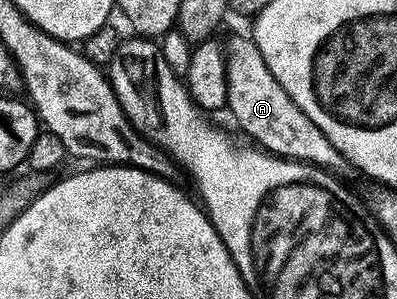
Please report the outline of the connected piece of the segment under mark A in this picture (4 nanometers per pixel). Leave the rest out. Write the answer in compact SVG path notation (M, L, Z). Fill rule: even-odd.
M251 36L227 43L226 65L228 68L227 109L232 109L236 122L249 134L257 147L263 148L277 158L291 158L293 162L310 162L329 172L349 169L350 163L334 148L334 144L313 124L310 116L298 108L298 104L278 84L274 72L266 64L262 52L258 52L256 39Z

